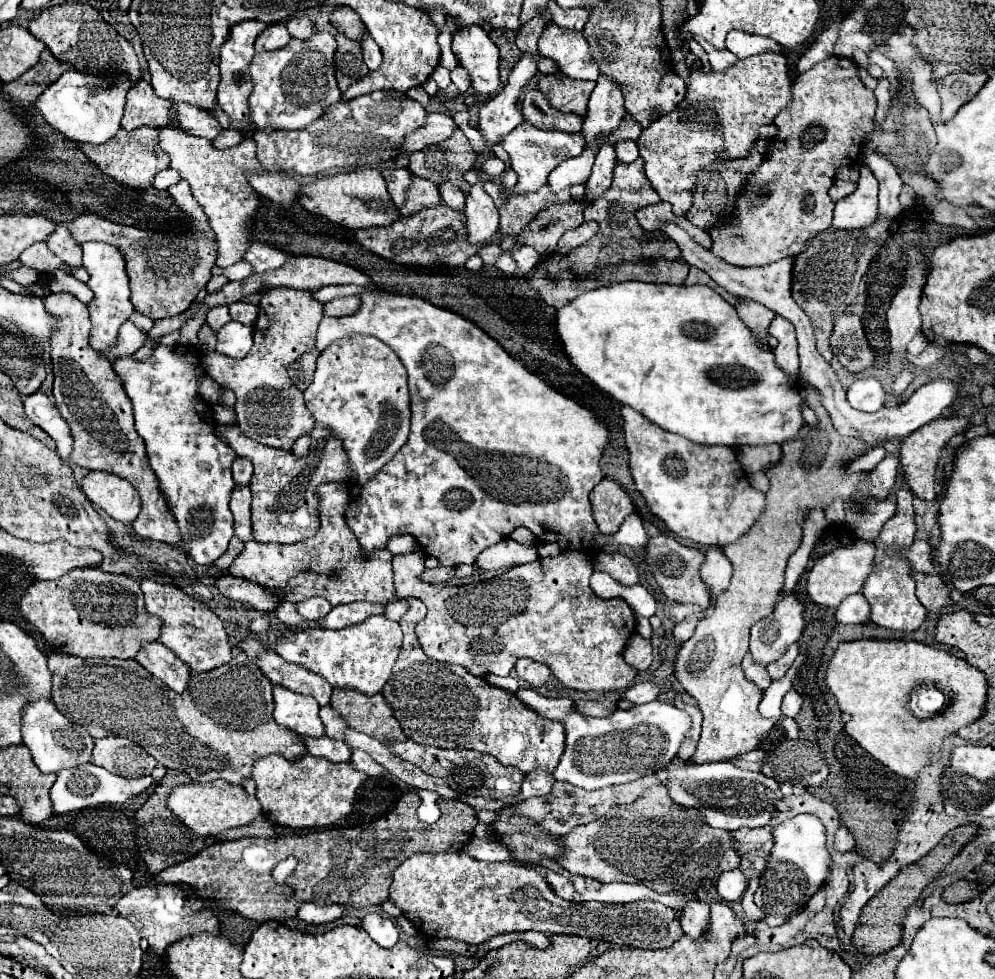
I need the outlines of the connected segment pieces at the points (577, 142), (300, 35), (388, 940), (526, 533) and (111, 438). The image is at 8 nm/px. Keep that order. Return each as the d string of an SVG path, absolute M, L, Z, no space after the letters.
M529 121L519 123L509 135L503 137L503 149L511 157L511 167L519 175L517 189L519 191L535 191L547 183L547 175L565 159L581 155L585 149L585 137L579 133L563 133L563 131L553 131L553 129L539 129Z
M295 15L285 25L287 25L291 37L297 37L297 39L309 39L309 35L313 33L313 23L305 15Z
M367 913L361 919L361 929L367 931L367 935L381 947L389 949L399 941L399 929L397 925L381 913Z
M517 527L515 531L511 531L509 533L509 539L517 541L517 543L523 543L523 545L531 545L535 541L535 537L531 535L531 531L525 529L525 527Z
M53 293L43 299L45 309L57 317L57 327L51 335L51 359L53 359L53 397L61 417L69 423L73 437L73 451L69 461L77 463L89 471L107 471L127 479L141 497L141 511L133 521L133 529L147 539L157 539L165 543L179 541L179 527L171 511L165 507L165 497L159 491L157 477L149 465L145 443L133 425L131 399L125 395L121 381L113 373L107 357L97 355L89 347L89 311L71 293Z

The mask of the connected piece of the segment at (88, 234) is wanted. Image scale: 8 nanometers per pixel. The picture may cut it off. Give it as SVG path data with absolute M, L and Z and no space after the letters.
M179 181L177 185L169 187L169 195L175 205L191 219L191 235L177 231L177 235L169 233L169 241L163 235L155 241L155 237L151 237L151 233L147 235L143 229L111 223L97 215L81 215L71 223L71 235L77 243L107 241L123 251L127 261L127 275L131 279L131 301L135 305L135 311L151 317L153 321L175 317L187 311L199 291L205 289L207 281L211 279L211 267L217 259L215 233L211 231L203 209L193 199L189 185L185 181Z

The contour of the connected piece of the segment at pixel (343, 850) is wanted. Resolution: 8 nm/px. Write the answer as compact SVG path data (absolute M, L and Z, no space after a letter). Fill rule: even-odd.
M415 791L405 793L395 809L389 815L383 815L371 823L365 825L357 825L357 827L333 827L333 829L323 829L323 831L309 831L309 833L301 833L301 835L281 835L281 837L269 837L269 839L255 839L255 837L243 837L243 839L233 839L233 841L221 841L215 843L207 849L203 849L199 855L195 855L189 861L177 863L165 871L161 871L157 875L157 881L163 883L185 883L191 887L190 899L202 899L205 904L204 908L210 908L209 902L215 901L222 908L235 911L243 917L249 917L253 921L283 921L287 917L295 917L299 911L299 905L309 901L309 903L317 903L317 905L345 905L345 907L373 907L373 905L381 905L389 899L389 885L391 885L391 877L393 877L393 867L397 867L397 863L401 863L401 859L407 859L413 853L441 853L441 851L461 851L465 847L465 843L471 839L473 835L473 827L479 823L475 817L475 809L467 803L455 803L455 801L445 801L439 799L437 805L441 809L441 817L439 821L435 821L433 825L425 825L417 819L417 807L419 807L421 799ZM287 857L295 857L297 859L297 867L293 869L293 873L287 877L287 885L293 887L293 897L287 897L283 893L283 887L279 887L273 879L271 879L271 871L273 867L287 859Z

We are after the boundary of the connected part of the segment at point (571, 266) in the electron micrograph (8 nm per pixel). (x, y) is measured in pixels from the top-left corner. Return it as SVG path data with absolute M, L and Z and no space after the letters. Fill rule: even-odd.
M637 159L633 163L617 163L613 177L615 179L613 179L609 191L605 191L605 195L601 195L601 199L595 199L585 209L585 219L599 223L599 233L595 235L595 239L589 239L589 243L585 243L583 249L577 247L577 249L569 251L567 255L553 253L553 255L541 259L541 263L531 273L535 273L543 265L543 269L551 277L555 277L557 273L567 271L567 269L581 277L581 275L593 273L595 269L603 269L603 267L619 265L619 263L627 263L627 261L641 263L641 261L649 261L649 259L683 259L675 241L661 237L653 237L651 241L645 241L641 240L641 235L637 235L637 233L641 233L641 227L639 227L635 213L641 207L655 205L661 201L657 191L651 187L649 179L645 177L643 161ZM607 231L615 233L615 235L607 235Z

